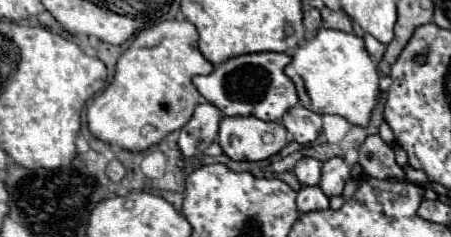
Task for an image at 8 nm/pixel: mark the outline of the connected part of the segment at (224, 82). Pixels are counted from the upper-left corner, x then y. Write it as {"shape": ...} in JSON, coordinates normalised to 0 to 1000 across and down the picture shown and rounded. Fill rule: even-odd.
{"shape":[[[570,219],[508,245],[459,321],[432,321],[428,354],[446,405],[481,447],[499,489],[565,489],[574,506],[623,506],[663,414],[650,338],[632,312],[632,278],[645,262],[641,228]]]}

